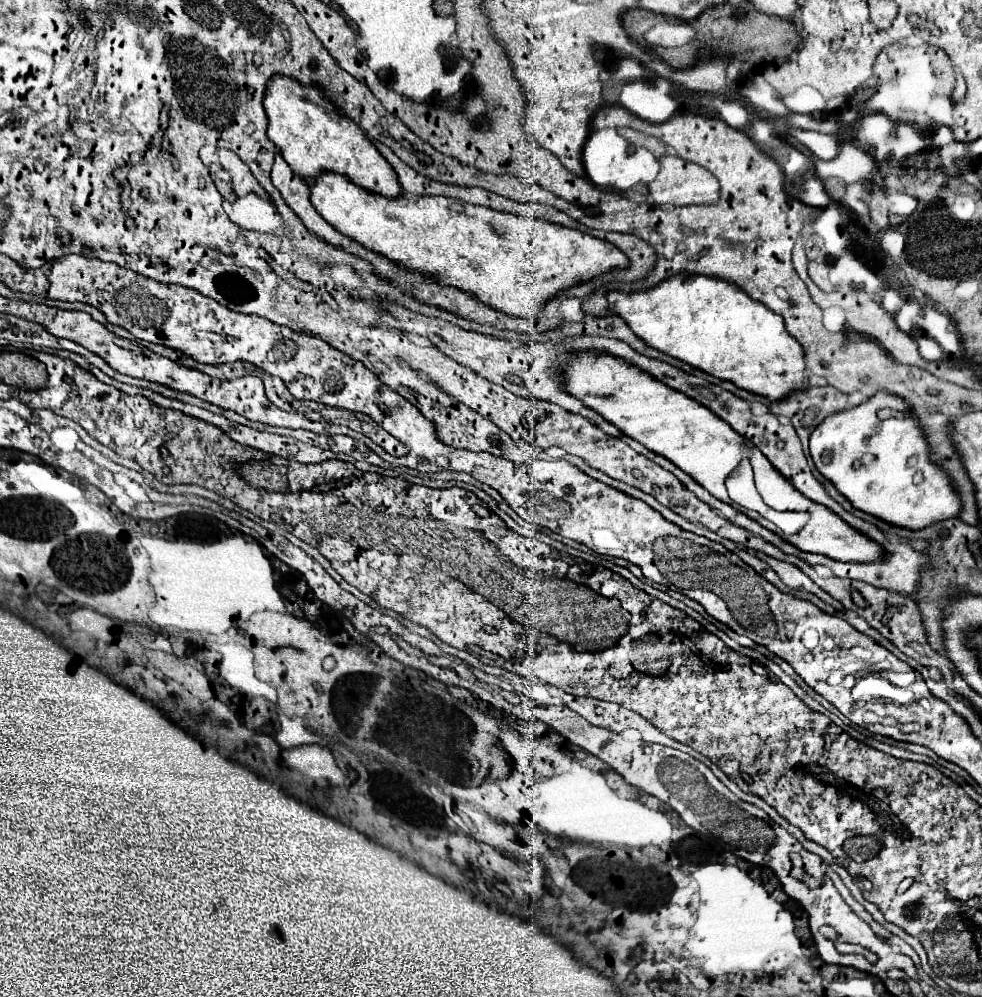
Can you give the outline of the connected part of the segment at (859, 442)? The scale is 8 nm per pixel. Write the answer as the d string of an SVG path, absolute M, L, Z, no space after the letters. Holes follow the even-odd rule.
M880 391L852 409L826 417L810 435L810 455L816 469L830 479L856 509L892 525L922 529L958 517L960 513L960 497L956 497L948 475L932 461L926 429L920 425L920 419L912 415L904 397L900 399ZM864 453L870 453L874 461L868 465L860 463ZM912 457L914 463L910 465L908 459ZM916 471L924 473L924 481L918 485L912 481Z

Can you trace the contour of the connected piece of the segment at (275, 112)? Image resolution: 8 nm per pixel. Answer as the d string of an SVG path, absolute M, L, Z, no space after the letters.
M276 75L268 81L264 111L268 117L268 137L280 149L282 157L294 169L296 175L312 181L322 171L336 171L350 177L352 183L386 195L396 197L402 187L398 183L396 171L392 171L390 163L380 157L374 141L368 133L344 117L336 113L336 105L328 101L324 89L314 85L300 85L300 81L292 81L292 77Z

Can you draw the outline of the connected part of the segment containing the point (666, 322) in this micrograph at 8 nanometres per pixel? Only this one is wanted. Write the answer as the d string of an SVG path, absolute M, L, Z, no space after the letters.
M676 273L676 277L668 277L668 281L660 281L652 289L644 291L608 291L606 299L610 309L620 315L628 327L644 339L650 347L656 347L662 353L668 353L696 369L702 369L718 379L726 379L736 383L740 389L766 395L770 401L786 397L794 389L804 387L808 381L804 377L804 359L802 359L802 345L786 331L784 319L772 313L766 305L750 299L744 291L732 285L726 279L718 277L702 277L692 275L684 277L684 273Z

